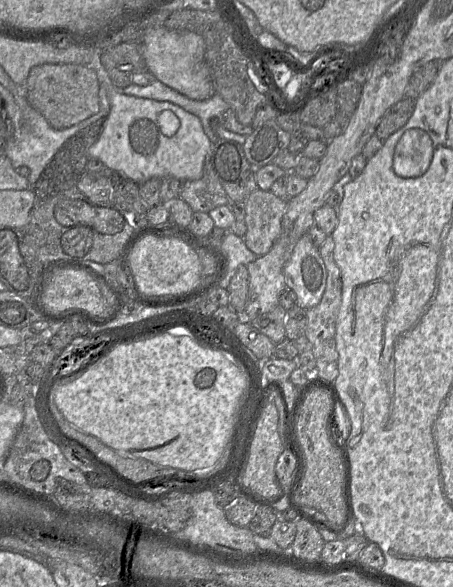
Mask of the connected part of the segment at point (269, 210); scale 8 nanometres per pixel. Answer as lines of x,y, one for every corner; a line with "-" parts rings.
257,188
245,200
246,233
243,240
250,251
257,256
269,252
281,233
282,218
286,211
288,198
279,198
270,190

